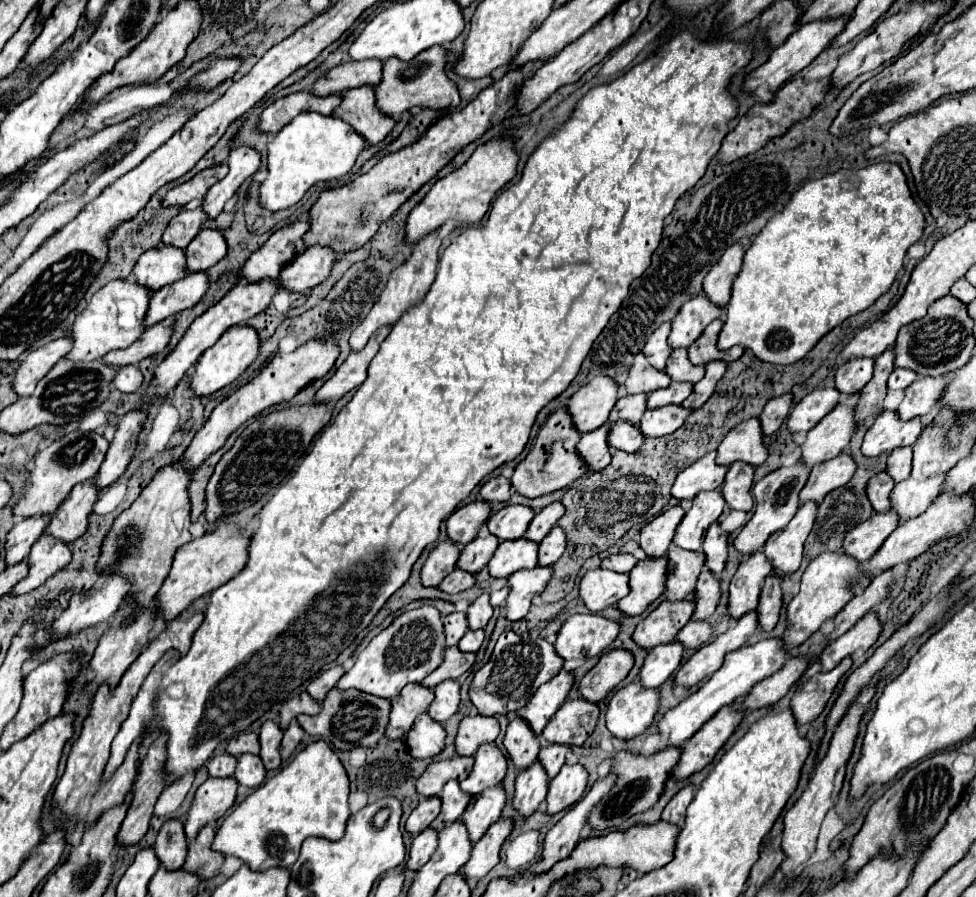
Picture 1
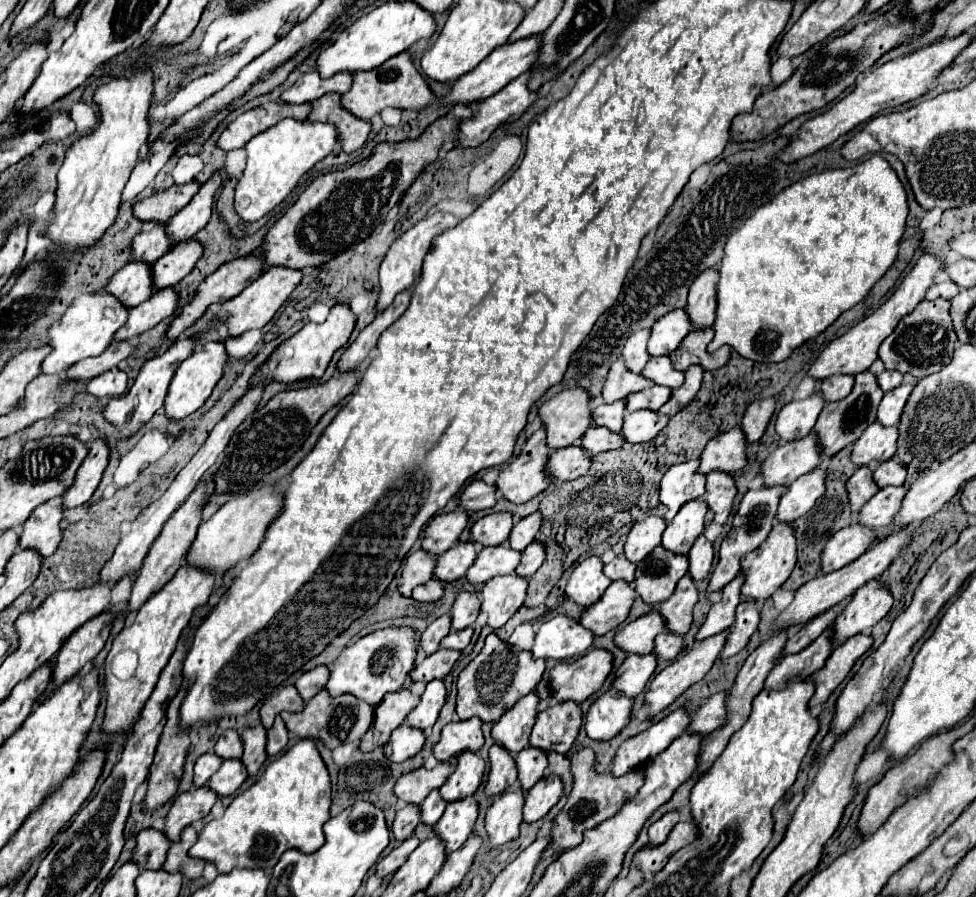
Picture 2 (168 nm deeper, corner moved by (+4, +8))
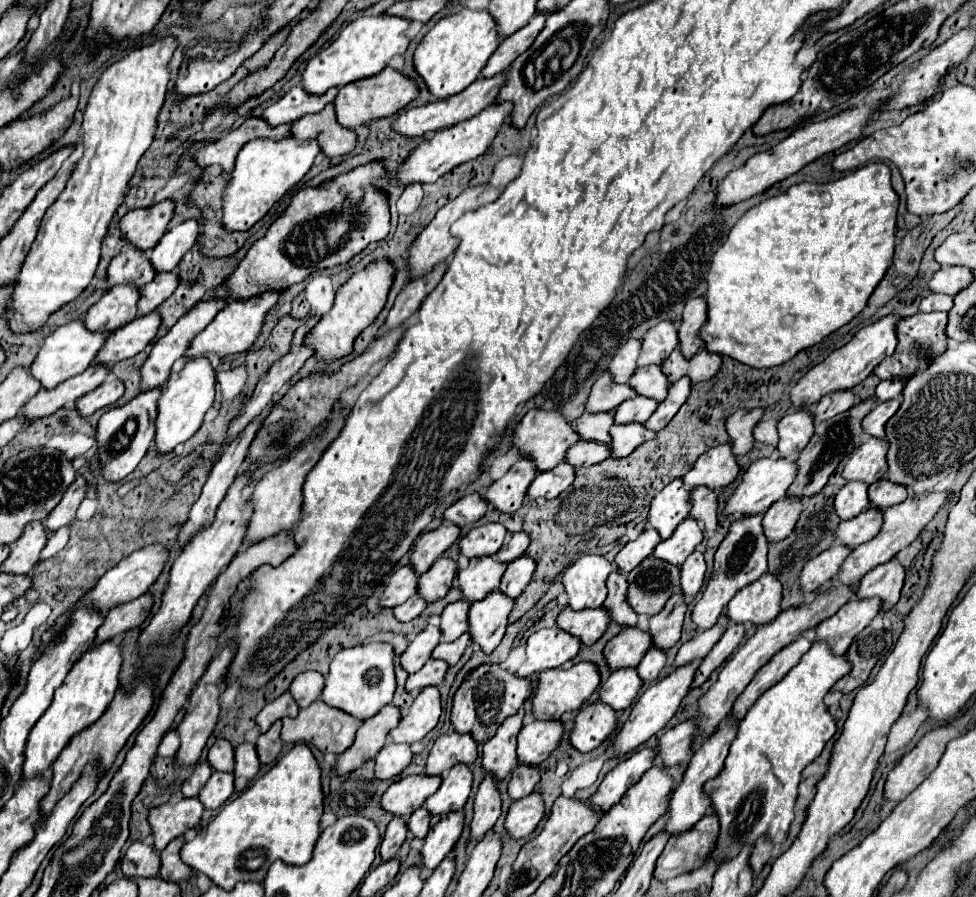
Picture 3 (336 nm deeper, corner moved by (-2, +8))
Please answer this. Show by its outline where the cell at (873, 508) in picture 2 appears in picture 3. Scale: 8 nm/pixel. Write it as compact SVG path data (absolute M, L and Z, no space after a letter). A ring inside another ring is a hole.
M866 510L852 520L840 522L834 532L834 540L838 540L842 546L856 548L856 546L872 540L872 536L878 534L880 526L882 526L882 512Z

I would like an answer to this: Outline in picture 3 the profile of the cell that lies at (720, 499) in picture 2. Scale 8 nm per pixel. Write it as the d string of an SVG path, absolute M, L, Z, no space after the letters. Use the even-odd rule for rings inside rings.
M692 488L690 490L690 518L704 522L704 532L710 536L718 528L718 504L716 494L710 488Z

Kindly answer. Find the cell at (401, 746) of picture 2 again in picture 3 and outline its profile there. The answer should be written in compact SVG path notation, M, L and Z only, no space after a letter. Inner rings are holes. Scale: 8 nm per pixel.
M386 744L374 758L374 778L388 780L398 776L412 760L408 744Z

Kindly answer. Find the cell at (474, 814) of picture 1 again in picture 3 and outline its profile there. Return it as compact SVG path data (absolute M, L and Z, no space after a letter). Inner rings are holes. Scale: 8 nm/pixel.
M450 812L450 816L438 816L430 822L430 832L424 838L424 846L420 850L422 854L422 866L428 870L434 870L454 848L456 840L462 834L464 826L464 814L462 812Z

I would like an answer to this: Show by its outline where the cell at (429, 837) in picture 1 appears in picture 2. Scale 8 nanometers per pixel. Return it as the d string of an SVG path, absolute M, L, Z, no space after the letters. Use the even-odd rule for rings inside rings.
M410 836L408 840L404 840L398 848L394 848L388 856L384 856L384 858L376 864L376 874L378 874L380 878L384 878L384 876L388 876L388 874L394 874L394 872L408 860L408 856L412 854L412 850L418 848L418 844L420 844L420 840L418 840L416 836Z

